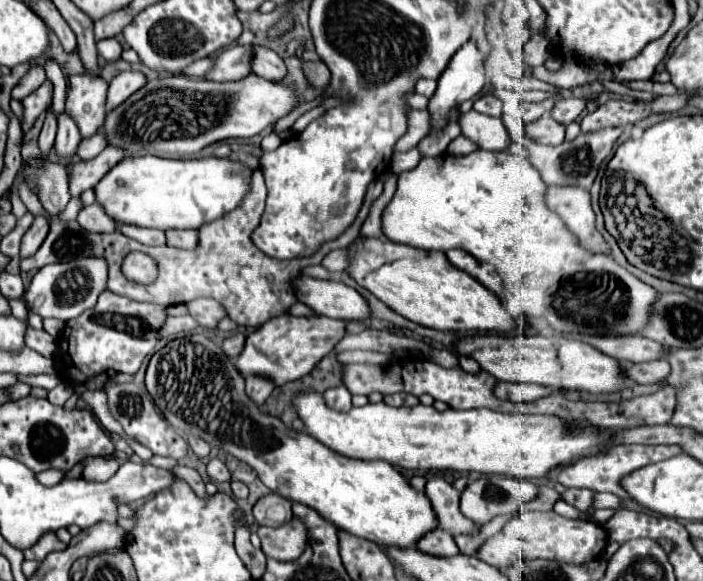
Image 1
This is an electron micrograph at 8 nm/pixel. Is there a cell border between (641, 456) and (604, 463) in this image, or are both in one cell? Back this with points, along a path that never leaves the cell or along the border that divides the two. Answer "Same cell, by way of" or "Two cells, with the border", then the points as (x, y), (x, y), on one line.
Same cell, by way of (633, 463)

